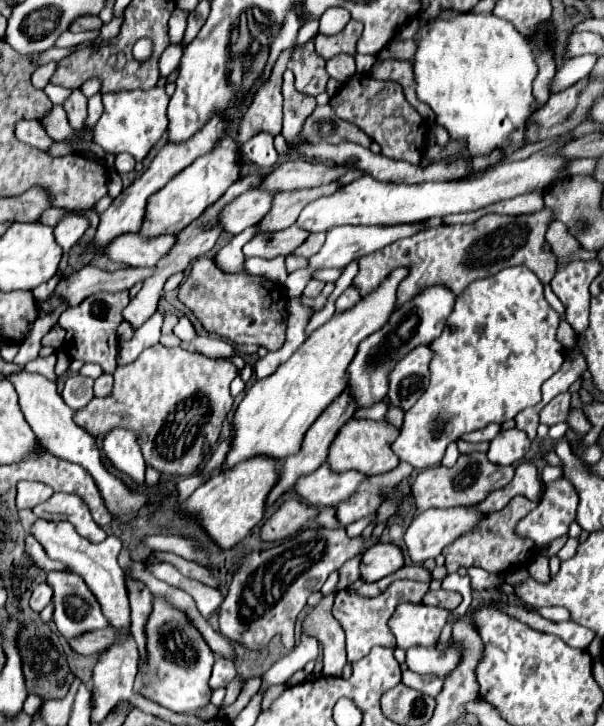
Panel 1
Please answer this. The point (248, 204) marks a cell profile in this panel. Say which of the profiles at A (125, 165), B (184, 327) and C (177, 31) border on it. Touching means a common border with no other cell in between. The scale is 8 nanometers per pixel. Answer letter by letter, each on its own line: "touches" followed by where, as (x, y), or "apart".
A: apart
B: apart
C: apart

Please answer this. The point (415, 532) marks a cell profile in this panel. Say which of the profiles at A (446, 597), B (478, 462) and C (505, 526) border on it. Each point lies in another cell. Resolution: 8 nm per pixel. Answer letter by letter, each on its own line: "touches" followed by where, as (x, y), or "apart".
A: apart
B: touches (446, 507)
C: touches (463, 535)

